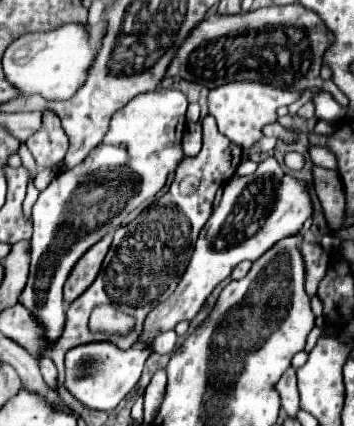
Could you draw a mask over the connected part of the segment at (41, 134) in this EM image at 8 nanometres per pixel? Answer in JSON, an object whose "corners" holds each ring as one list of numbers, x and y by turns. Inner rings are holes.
{"corners":[[45,109,41,117,41,127,27,139,27,147,33,153,37,167,45,169,65,159,65,153,69,149,69,137,63,131,61,119,55,111]]}

